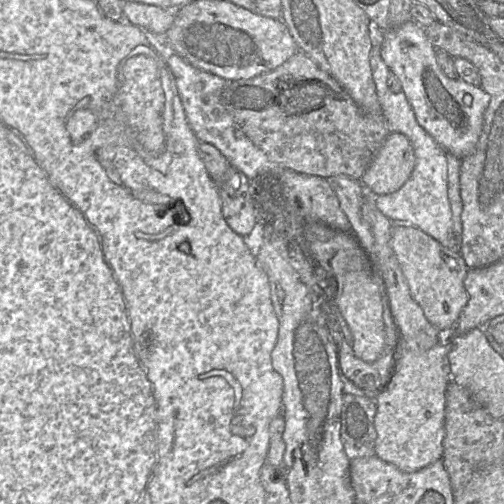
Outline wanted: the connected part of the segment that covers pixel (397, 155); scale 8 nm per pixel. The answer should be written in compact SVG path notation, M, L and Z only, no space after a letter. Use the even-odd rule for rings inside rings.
M390 132L359 181L376 195L391 194L404 185L414 166L415 155L409 139Z

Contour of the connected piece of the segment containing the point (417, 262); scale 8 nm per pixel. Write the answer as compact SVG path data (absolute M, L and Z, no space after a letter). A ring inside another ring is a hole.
M392 222L391 247L410 293L422 308L426 319L441 332L449 333L468 301L464 287L468 267L461 254L441 245L422 230L406 222Z

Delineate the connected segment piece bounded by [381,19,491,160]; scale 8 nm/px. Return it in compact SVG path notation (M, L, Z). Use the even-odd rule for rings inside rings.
M410 19L399 27L388 27L383 30L381 57L390 72L401 83L402 90L411 105L419 125L448 153L462 160L471 155L478 143L484 123L484 113L490 103L491 96L481 87L475 87L461 80L447 77L440 68L436 48L428 40L424 29Z

